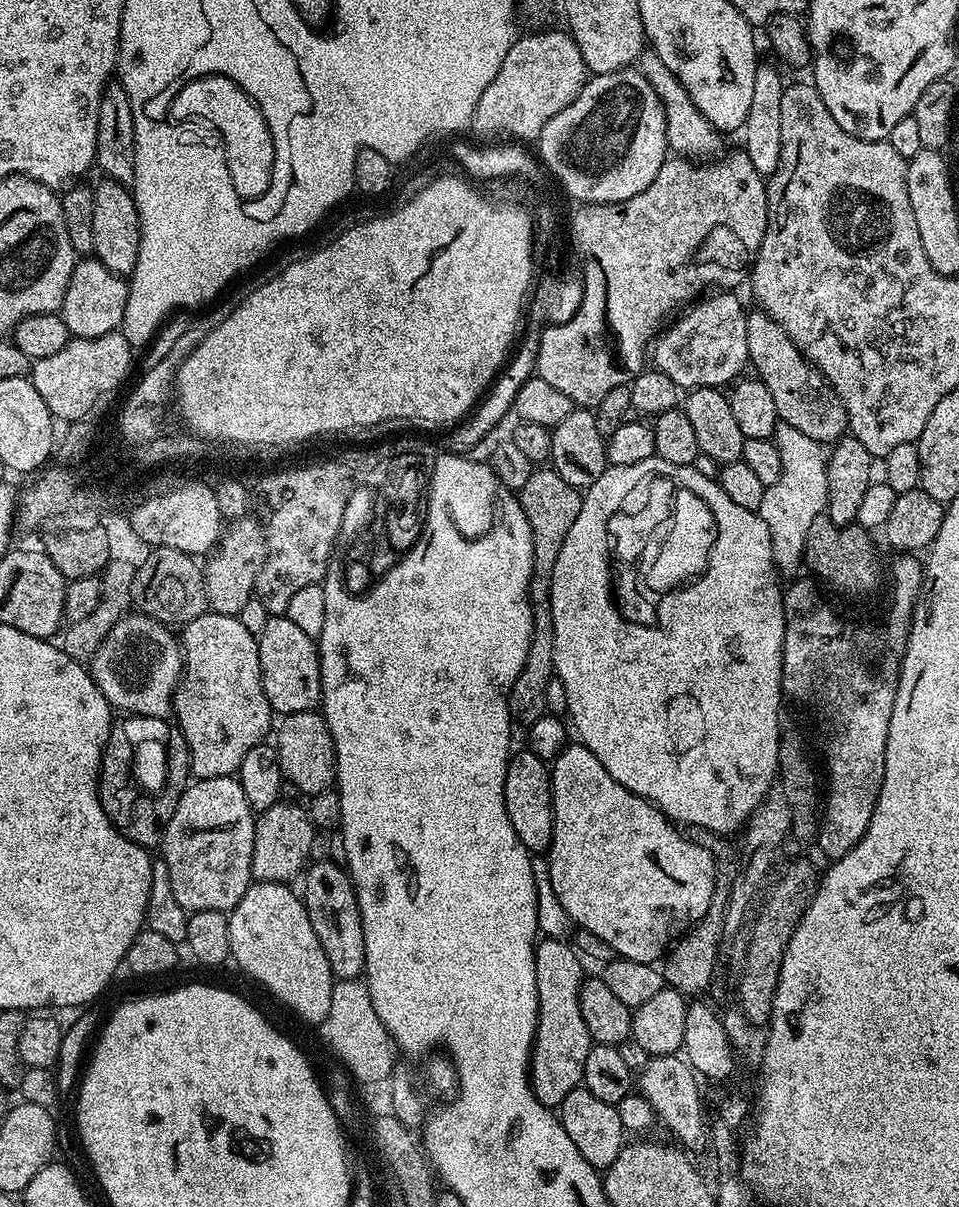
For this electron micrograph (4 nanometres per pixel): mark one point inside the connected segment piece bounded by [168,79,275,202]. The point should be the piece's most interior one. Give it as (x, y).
(249, 147)

